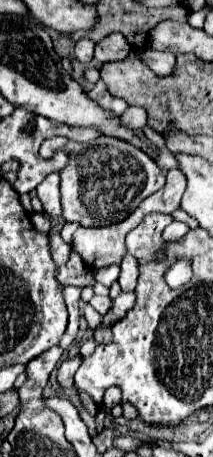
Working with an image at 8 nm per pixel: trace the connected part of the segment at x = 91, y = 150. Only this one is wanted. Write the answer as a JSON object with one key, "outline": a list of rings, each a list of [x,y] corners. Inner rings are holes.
{"outline":[[[100,135],[90,145],[68,141],[66,137],[52,137],[52,139],[46,139],[42,143],[40,155],[44,159],[52,159],[52,155],[58,149],[62,149],[70,157],[70,163],[64,169],[58,171],[58,175],[62,179],[64,219],[66,221],[76,221],[82,227],[104,227],[104,225],[112,225],[112,223],[124,221],[140,205],[140,201],[144,201],[152,193],[156,193],[164,185],[164,181],[166,181],[164,173],[160,171],[156,161],[152,161],[152,157],[148,157],[142,149],[136,149],[136,145],[132,145],[128,141],[120,141],[118,137]],[[82,171],[84,171],[84,205],[82,205],[82,199],[80,199],[80,195],[82,195]]]}

